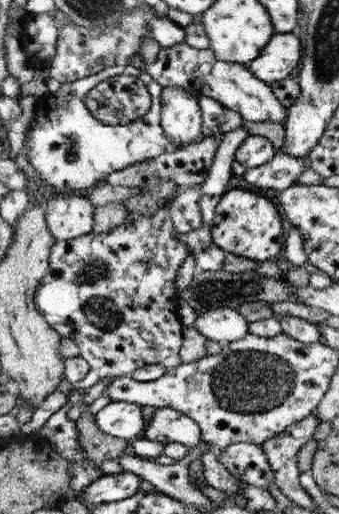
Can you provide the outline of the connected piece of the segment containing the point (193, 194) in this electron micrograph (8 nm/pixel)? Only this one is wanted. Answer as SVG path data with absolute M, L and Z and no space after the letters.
M201 184L186 188L178 187L171 202L165 204L174 220L176 233L188 233L202 224L200 187Z

